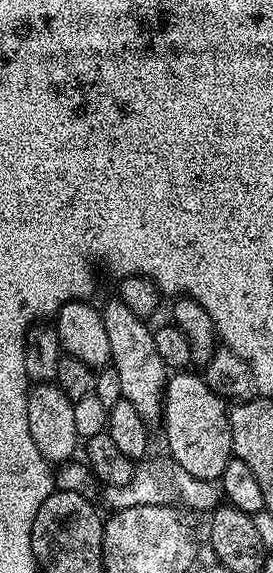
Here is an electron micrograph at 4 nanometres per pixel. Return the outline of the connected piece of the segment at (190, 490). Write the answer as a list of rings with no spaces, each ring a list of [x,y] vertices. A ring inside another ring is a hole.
[[[162,454],[162,457],[154,459],[154,457],[145,458],[139,462],[134,469],[134,473],[124,486],[105,486],[104,501],[110,507],[109,510],[118,511],[126,507],[138,506],[156,506],[156,505],[171,505],[173,507],[181,507],[187,509],[190,507],[194,511],[205,511],[210,513],[220,506],[223,502],[223,490],[217,482],[198,479],[197,476],[190,475],[188,471],[180,463],[174,460],[169,454]]]

